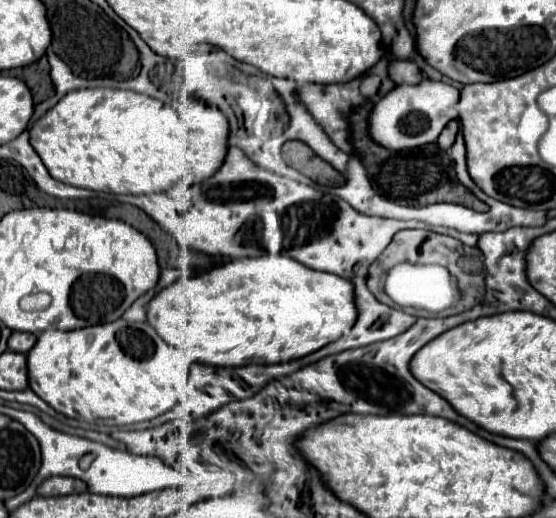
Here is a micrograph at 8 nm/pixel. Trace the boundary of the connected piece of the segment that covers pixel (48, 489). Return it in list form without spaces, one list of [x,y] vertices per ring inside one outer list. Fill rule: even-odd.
[[[52,476],[42,482],[42,486],[38,488],[38,494],[40,496],[64,496],[64,494],[78,494],[78,492],[86,492],[86,490],[88,490],[88,486],[80,478]]]

